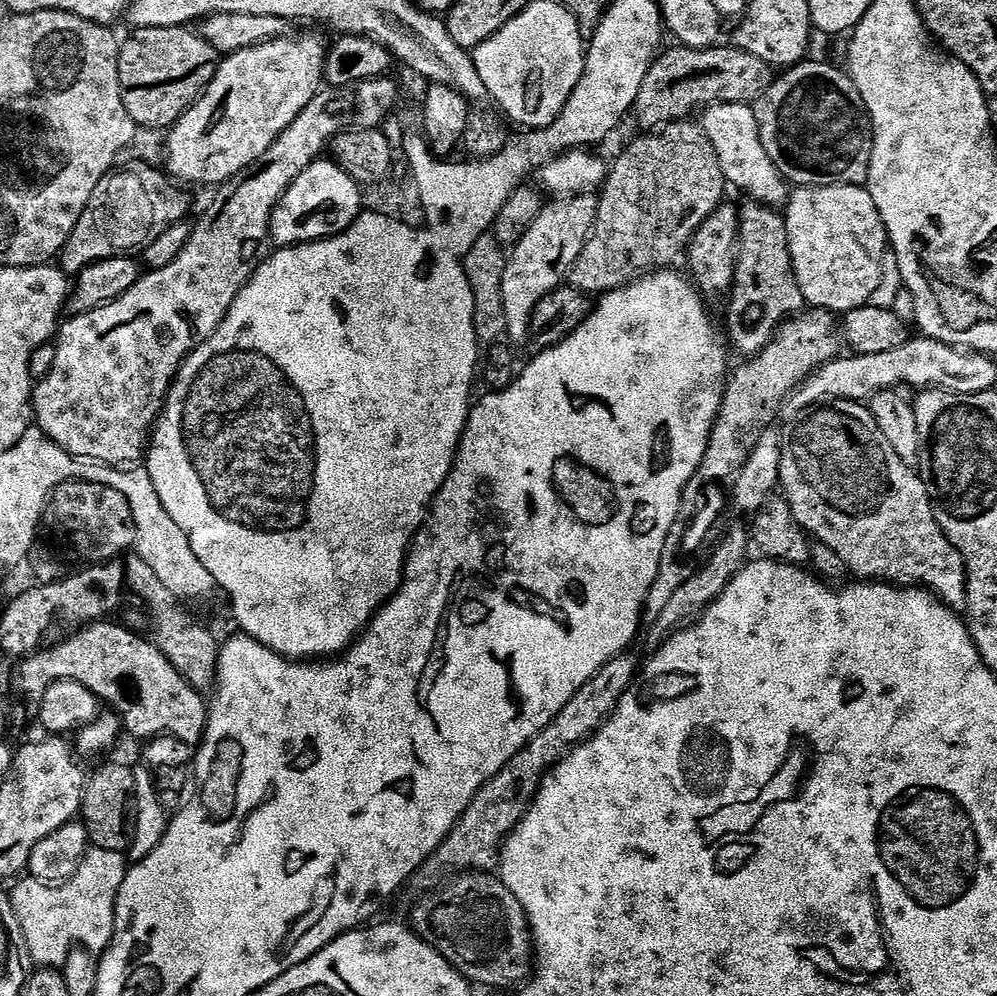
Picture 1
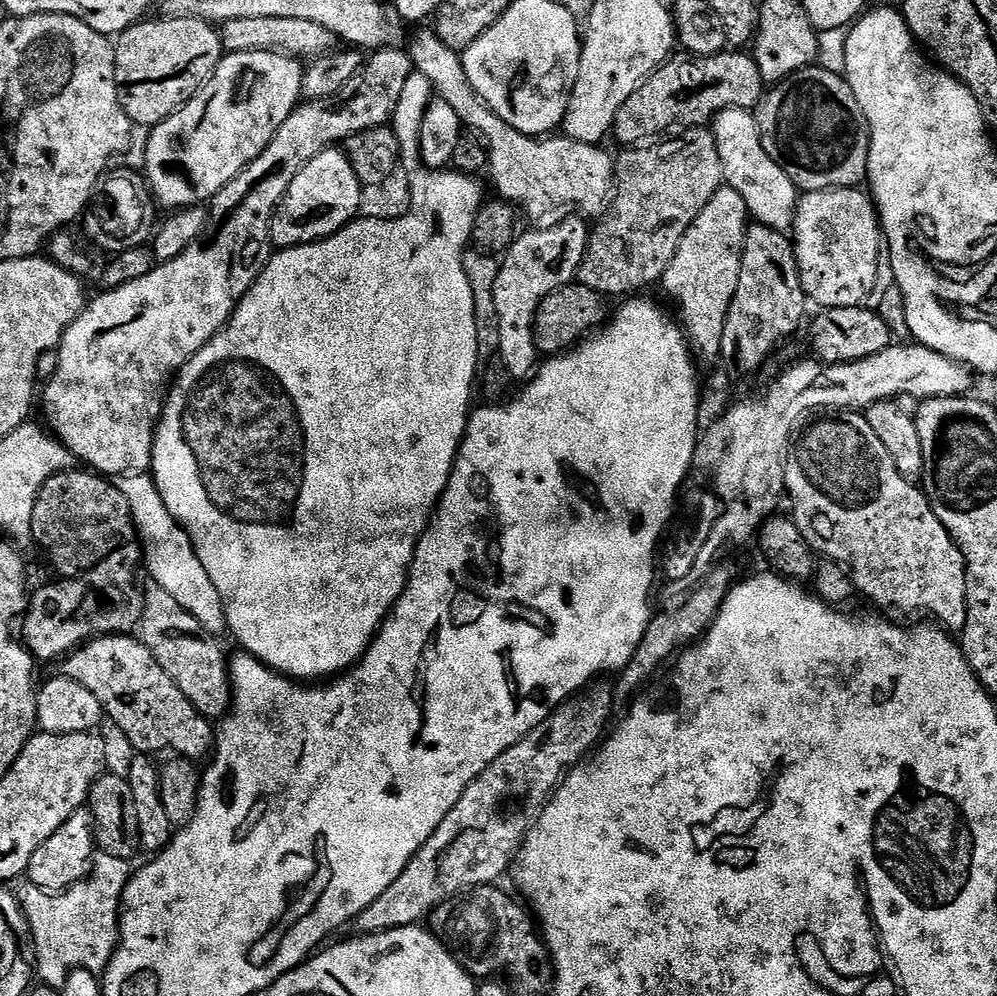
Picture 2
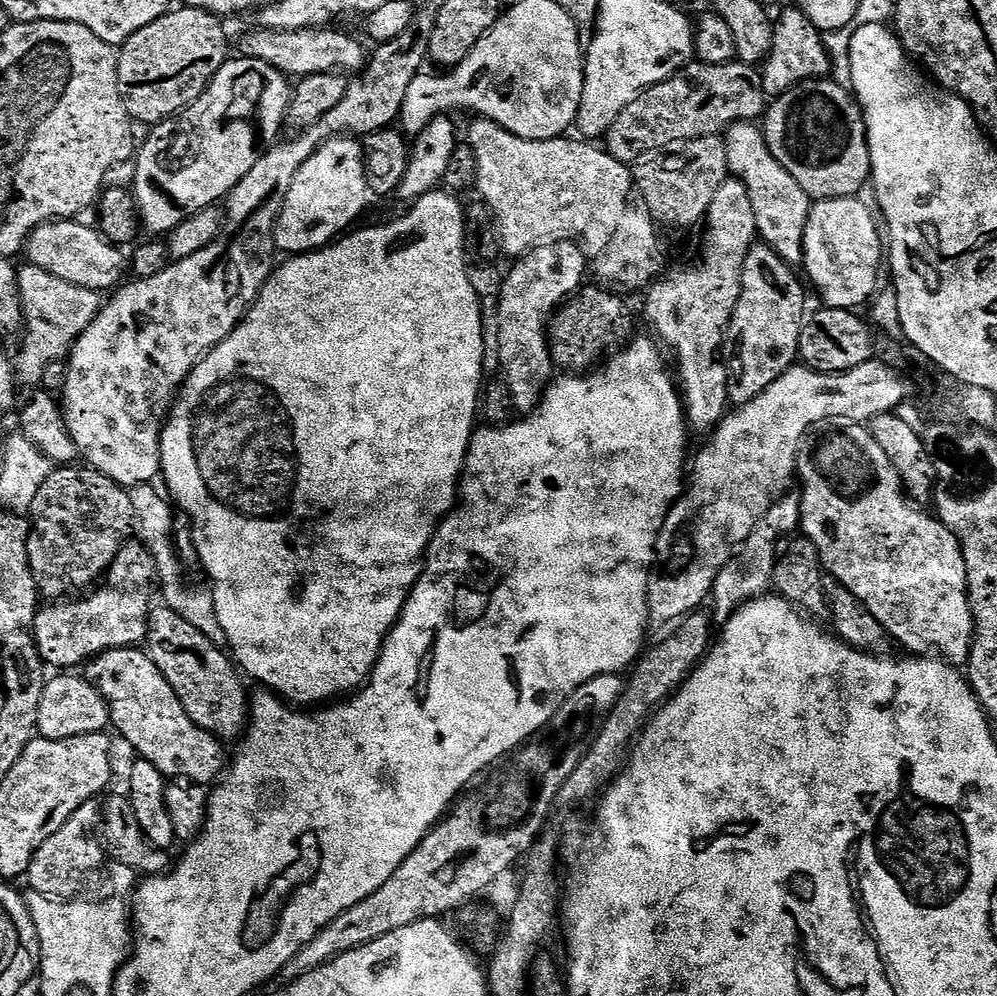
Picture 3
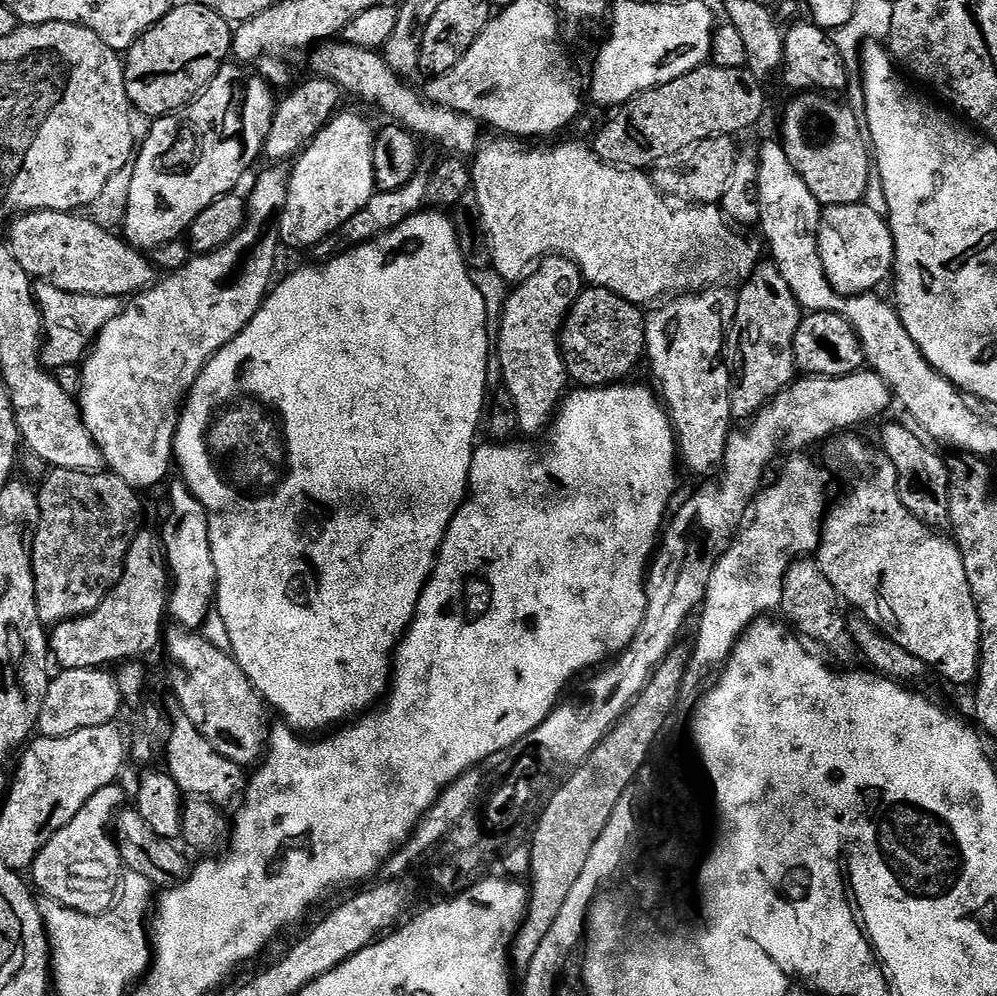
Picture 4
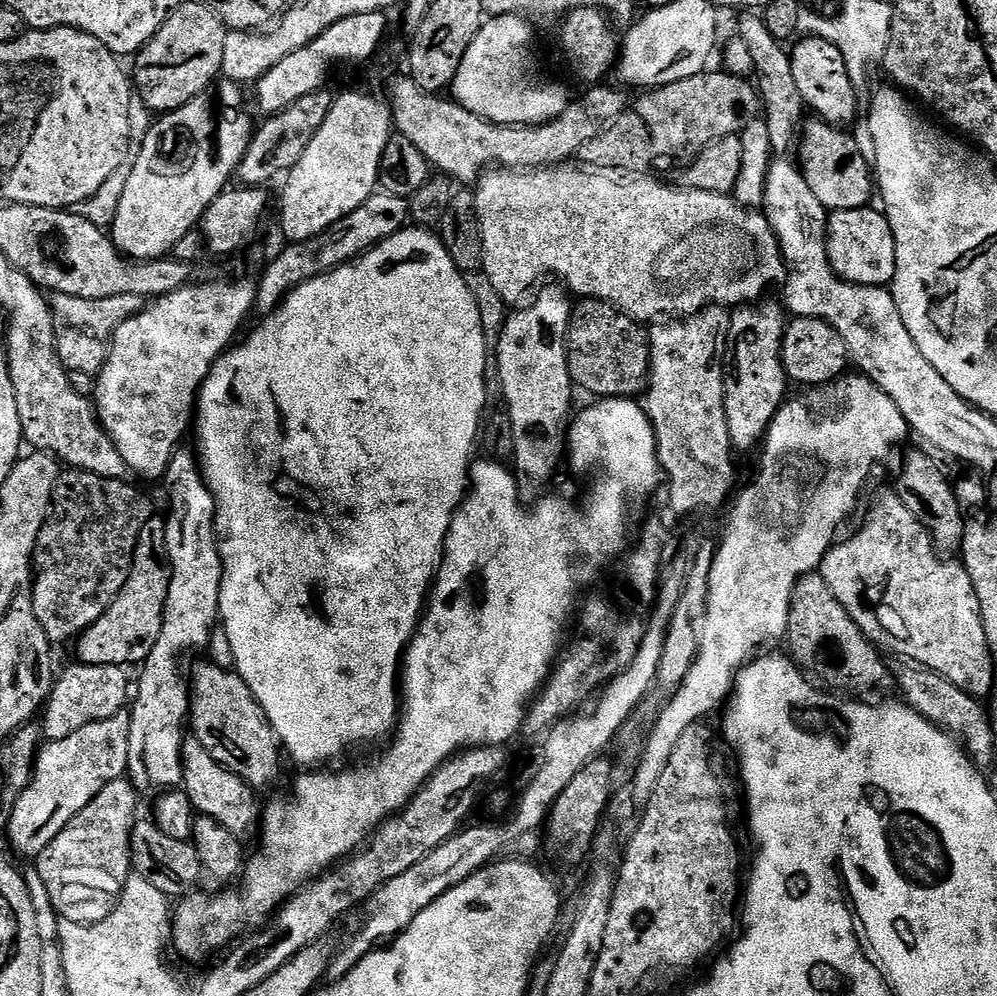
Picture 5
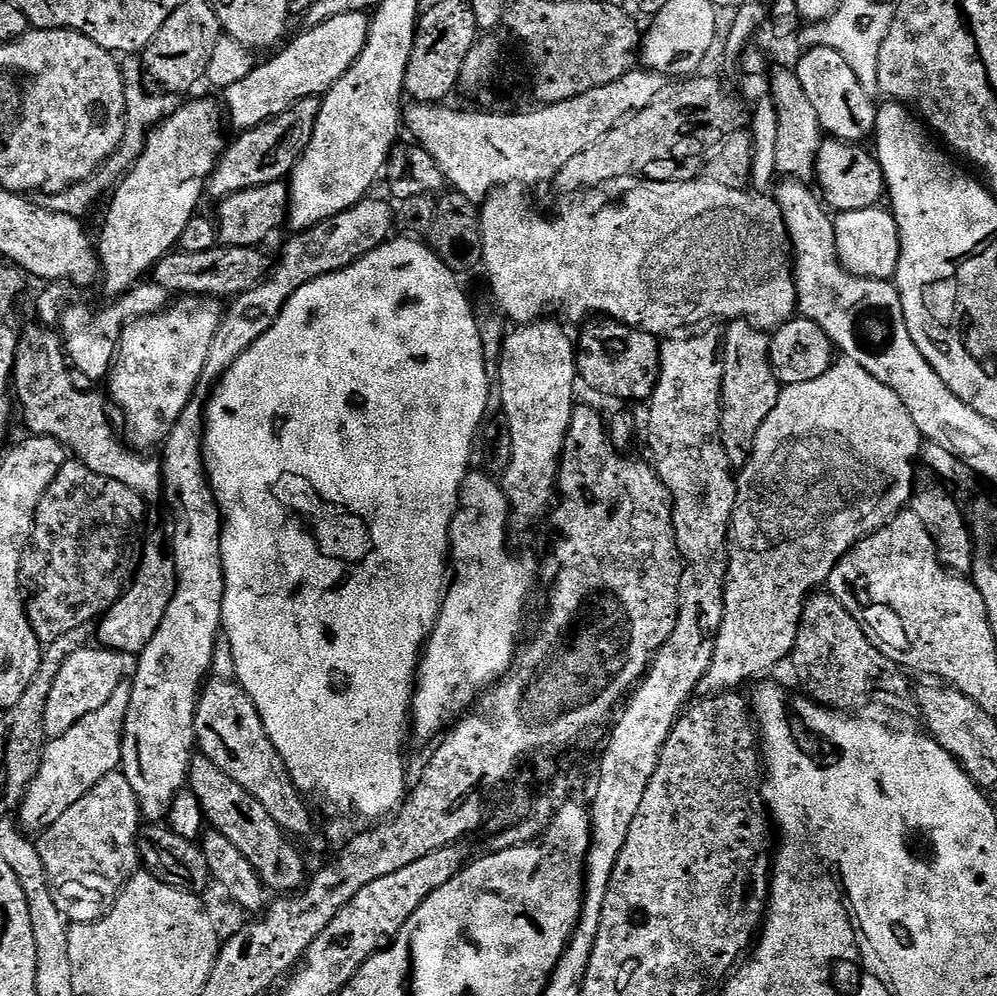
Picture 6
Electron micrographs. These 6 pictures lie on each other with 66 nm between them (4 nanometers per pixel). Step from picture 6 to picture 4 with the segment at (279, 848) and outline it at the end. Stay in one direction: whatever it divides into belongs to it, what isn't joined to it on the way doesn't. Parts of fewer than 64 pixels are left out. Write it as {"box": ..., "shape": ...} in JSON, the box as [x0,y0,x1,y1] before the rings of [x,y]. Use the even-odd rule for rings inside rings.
{"box":[166,714,246,806],"shape":[[[182,714],[177,715],[177,720],[172,724],[172,733],[168,736],[166,771],[174,778],[174,782],[178,782],[185,797],[204,796],[217,806],[225,806],[231,800],[239,801],[246,787],[245,769],[222,758],[222,754],[218,754],[218,750],[214,750],[214,746],[210,746],[210,742],[202,738],[202,734],[198,734],[194,722],[190,722],[190,718]]]}

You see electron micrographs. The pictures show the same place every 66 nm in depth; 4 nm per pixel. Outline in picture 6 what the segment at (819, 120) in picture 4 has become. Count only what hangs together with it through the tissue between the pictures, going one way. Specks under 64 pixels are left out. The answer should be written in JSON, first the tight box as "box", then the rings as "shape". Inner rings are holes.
{"box":[814,138,886,214],"shape":[[[828,138],[820,145],[814,180],[820,183],[818,192],[823,203],[836,214],[877,207],[886,196],[882,166],[875,155],[847,140]]]}

